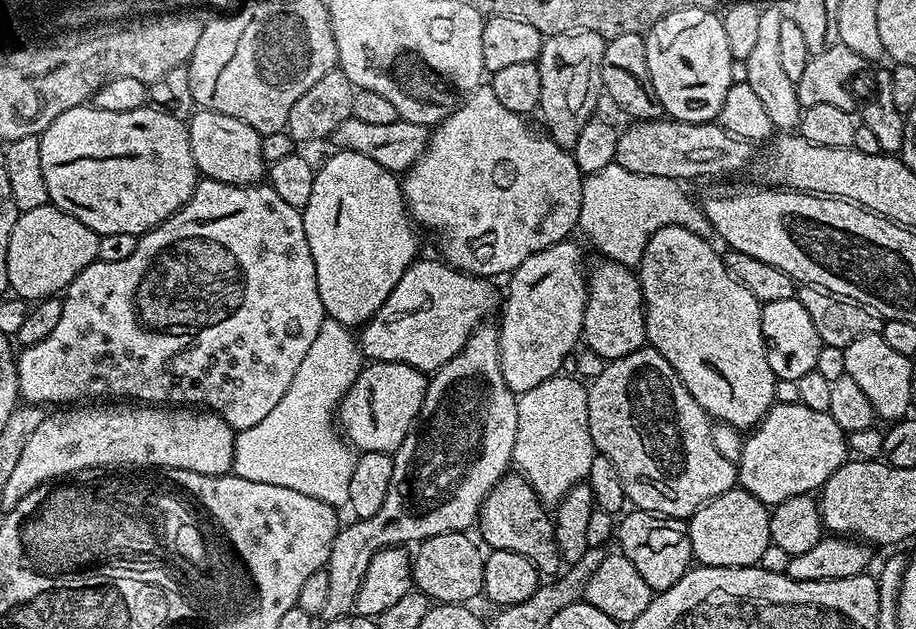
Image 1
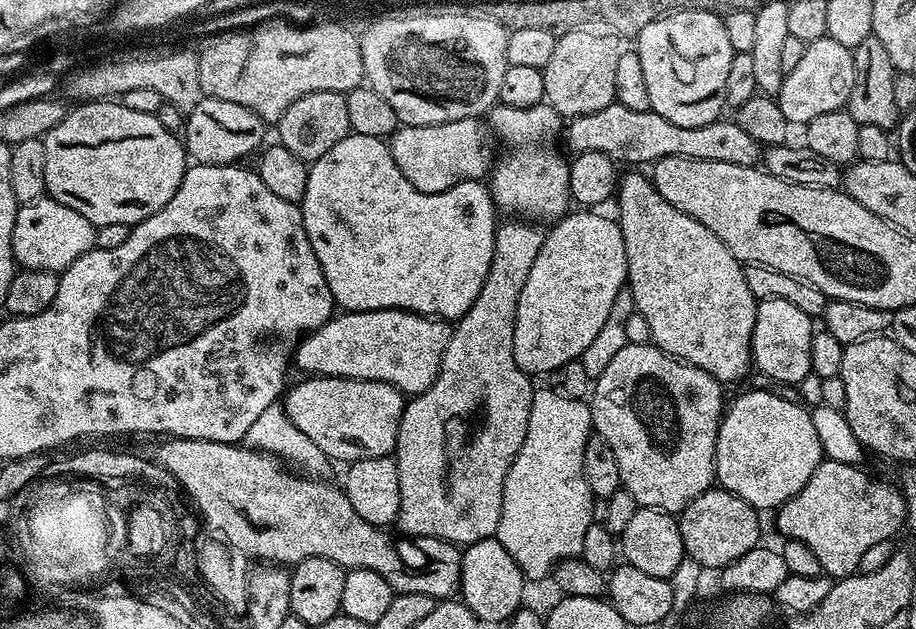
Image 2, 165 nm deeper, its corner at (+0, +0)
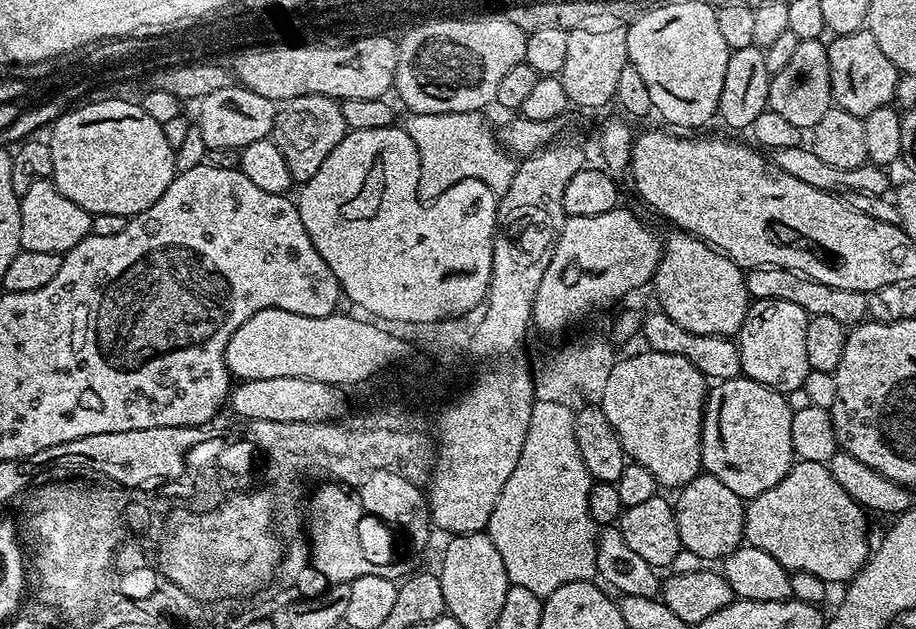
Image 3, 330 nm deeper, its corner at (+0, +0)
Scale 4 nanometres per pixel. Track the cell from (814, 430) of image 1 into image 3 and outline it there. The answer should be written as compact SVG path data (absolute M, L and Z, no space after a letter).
M741 374L732 380L721 380L716 389L707 393L704 402L704 419L700 425L700 463L707 475L718 478L729 490L734 490L740 499L747 502L758 494L778 486L792 469L794 455L791 446L791 420L793 405L788 405L789 397L783 392L762 386Z

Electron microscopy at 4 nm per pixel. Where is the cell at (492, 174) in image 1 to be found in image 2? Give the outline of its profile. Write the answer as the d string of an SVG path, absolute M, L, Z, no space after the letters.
M547 102L529 108L515 108L497 103L491 109L486 124L494 133L495 139L497 136L508 147L508 152L501 156L499 153L495 157L494 167L490 172L490 191L496 208L501 213L508 212L504 214L509 217L529 222L559 220L570 208L569 161L563 160L551 148L552 132L559 128L561 131L562 117Z

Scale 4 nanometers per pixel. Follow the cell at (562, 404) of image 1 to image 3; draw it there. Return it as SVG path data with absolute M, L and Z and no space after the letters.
M535 401L530 414L530 430L526 430L526 442L522 446L522 454L518 458L518 466L514 466L514 474L506 478L506 486L502 486L502 494L498 494L498 502L490 514L490 522L486 529L488 536L498 546L498 554L502 554L502 562L506 562L506 574L508 575L509 585L517 584L530 594L541 598L547 598L558 590L558 586L566 586L570 582L582 582L583 580L592 580L597 575L595 568L595 548L596 537L598 533L597 524L590 518L588 509L588 495L593 486L592 475L586 470L586 462L582 462L582 454L578 454L578 442L574 442L574 418L575 411L564 405L558 405L555 402Z

